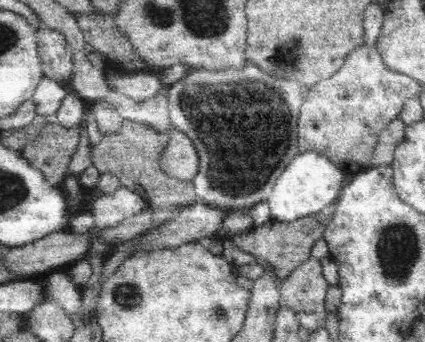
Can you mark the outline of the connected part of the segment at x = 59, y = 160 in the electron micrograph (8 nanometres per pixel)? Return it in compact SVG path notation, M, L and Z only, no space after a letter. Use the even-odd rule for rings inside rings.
M46 123L35 141L31 141L22 151L31 166L43 172L45 180L53 185L61 185L68 175L67 167L71 155L75 153L80 138L79 127L63 127L57 123Z

